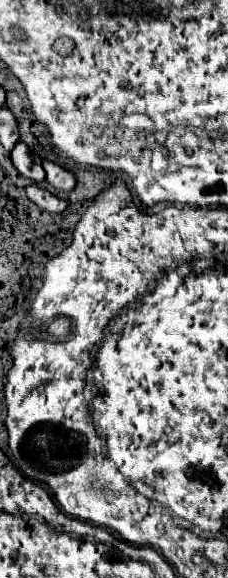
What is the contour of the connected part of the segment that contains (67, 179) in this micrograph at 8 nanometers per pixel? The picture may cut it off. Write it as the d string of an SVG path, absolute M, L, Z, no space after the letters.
M43 161L43 169L47 173L47 183L53 185L57 191L65 191L65 193L73 191L73 187L75 187L73 173L61 169L59 165L55 165L51 161Z

